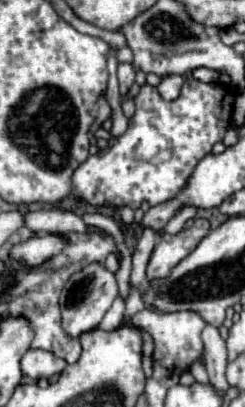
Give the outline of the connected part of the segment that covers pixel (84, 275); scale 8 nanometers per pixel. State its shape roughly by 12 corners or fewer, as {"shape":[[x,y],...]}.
{"shape":[[102,264],[72,274],[60,294],[62,328],[80,338],[118,296]]}

